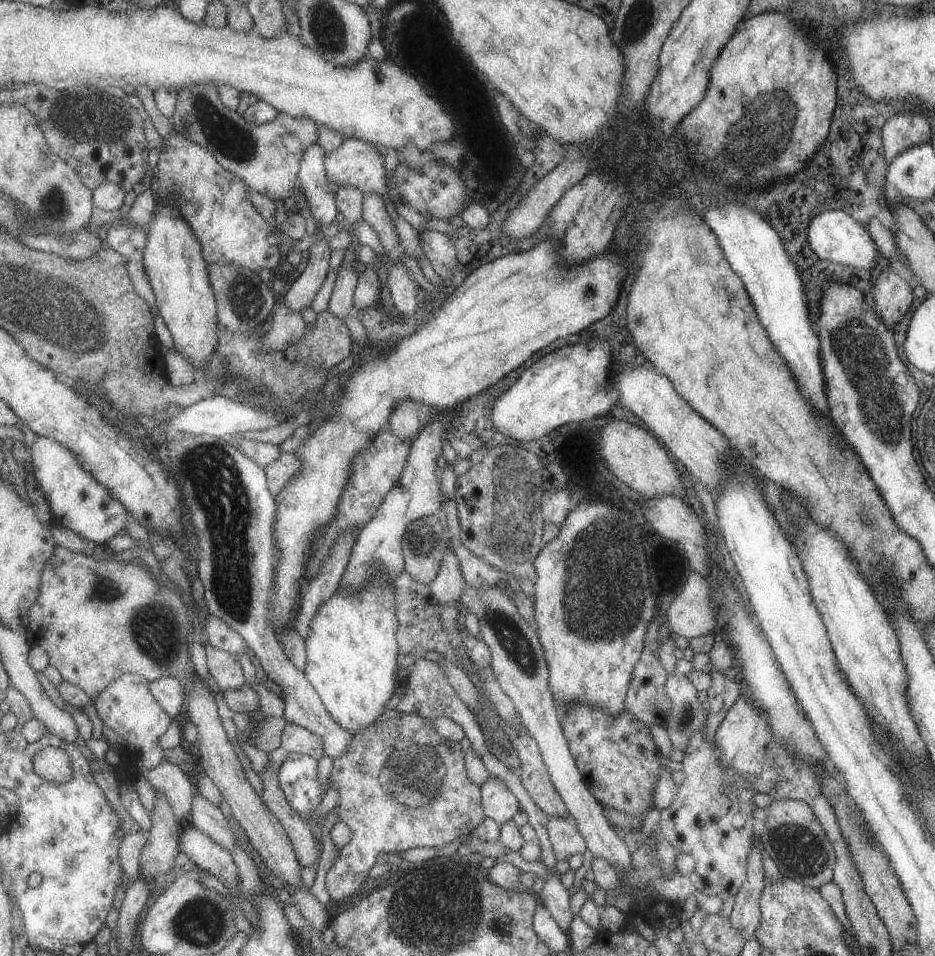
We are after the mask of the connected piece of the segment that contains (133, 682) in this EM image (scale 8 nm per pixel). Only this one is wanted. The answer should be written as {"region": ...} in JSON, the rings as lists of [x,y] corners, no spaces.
{"region":[[[123,673],[97,694],[95,703],[103,724],[116,731],[119,738],[125,740],[126,748],[130,752],[135,752],[135,756],[139,756],[137,764],[149,770],[163,762],[170,762],[172,765],[178,766],[181,772],[192,780],[192,784],[196,788],[195,783],[200,770],[195,758],[180,744],[170,749],[161,749],[157,743],[159,736],[169,728],[172,718],[165,714],[156,698],[153,698],[146,678],[135,673]]]}

